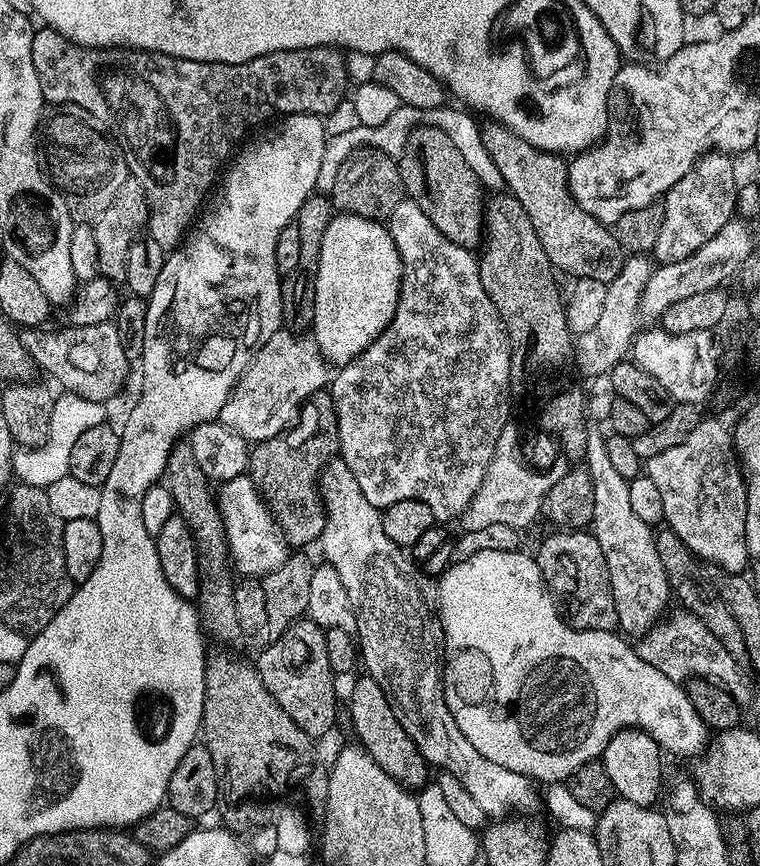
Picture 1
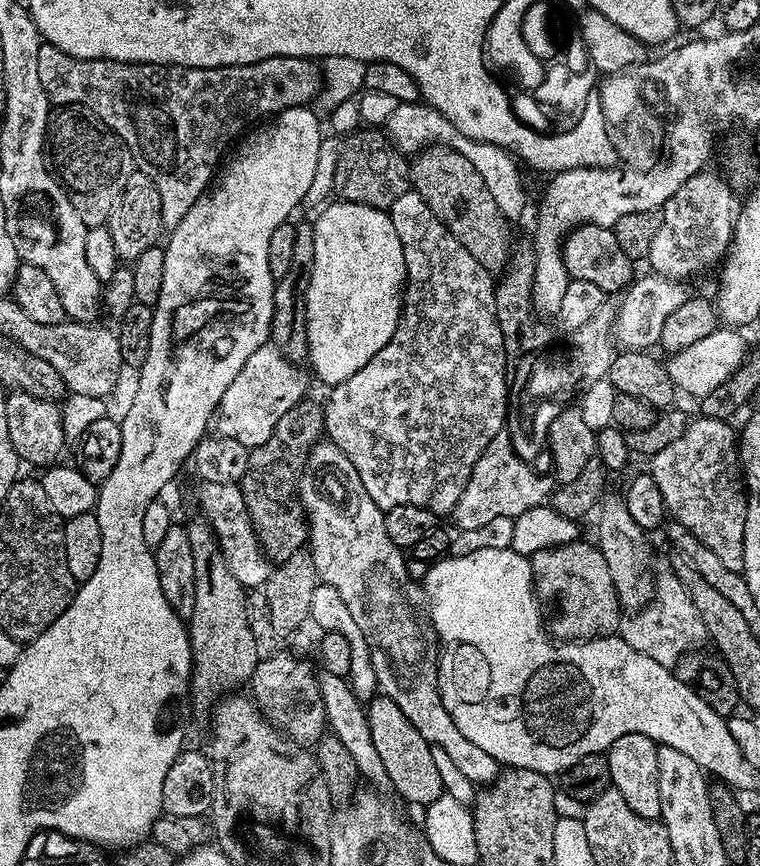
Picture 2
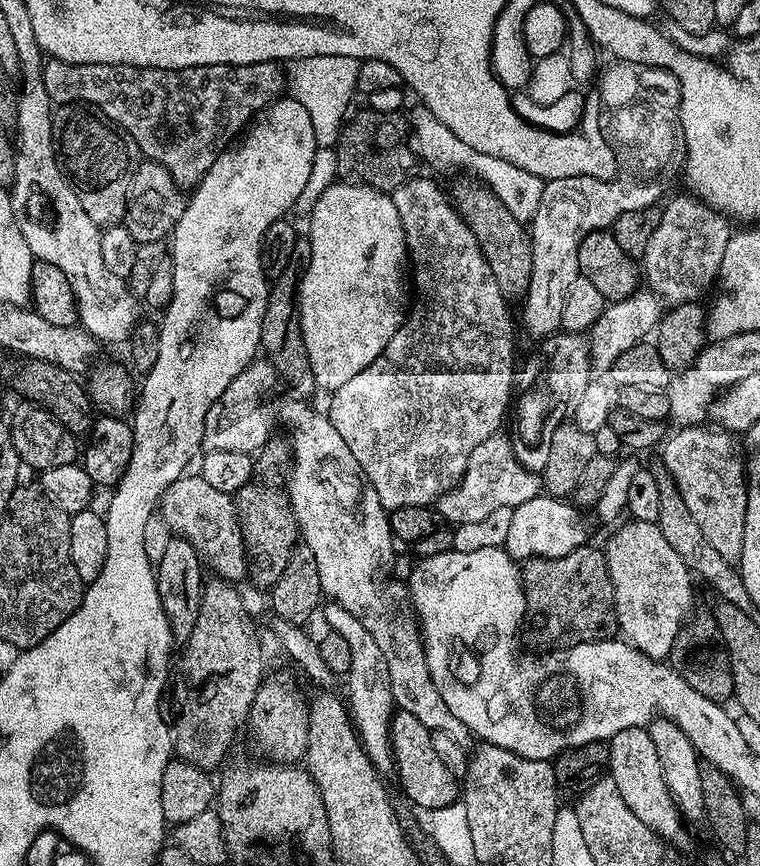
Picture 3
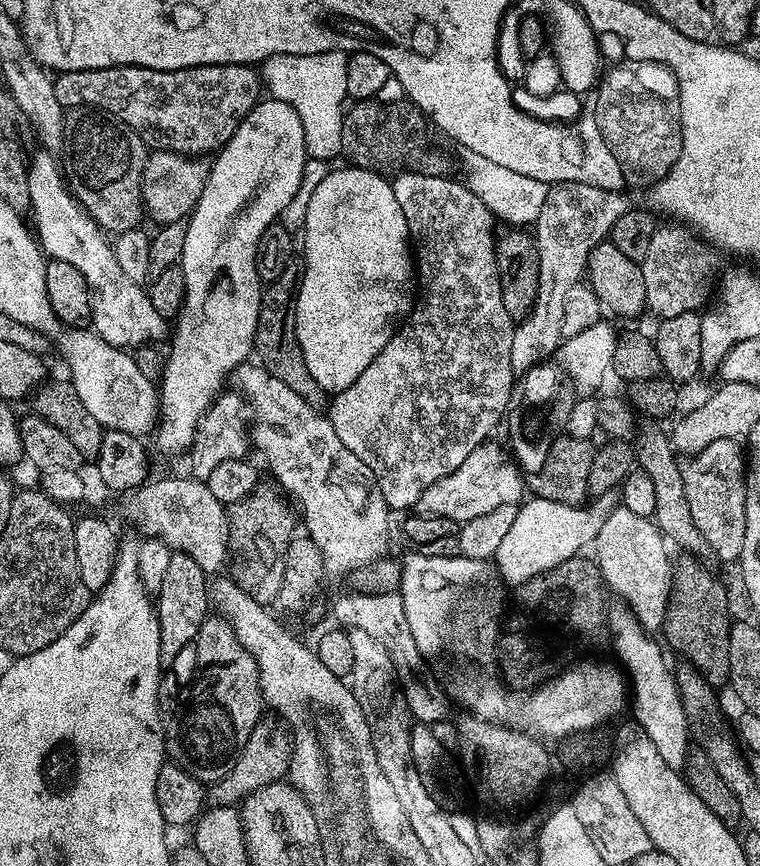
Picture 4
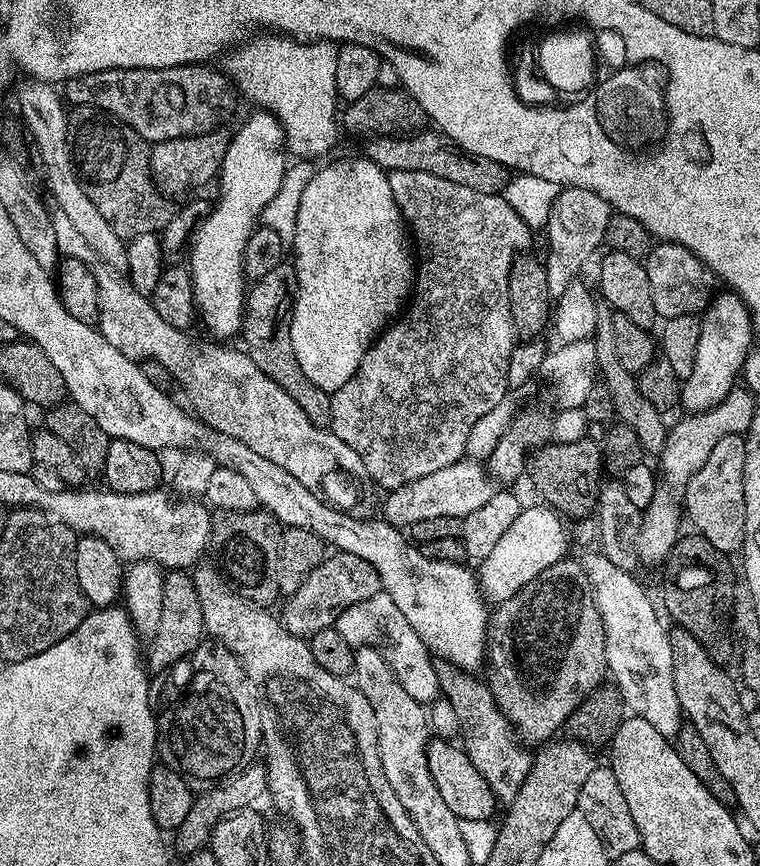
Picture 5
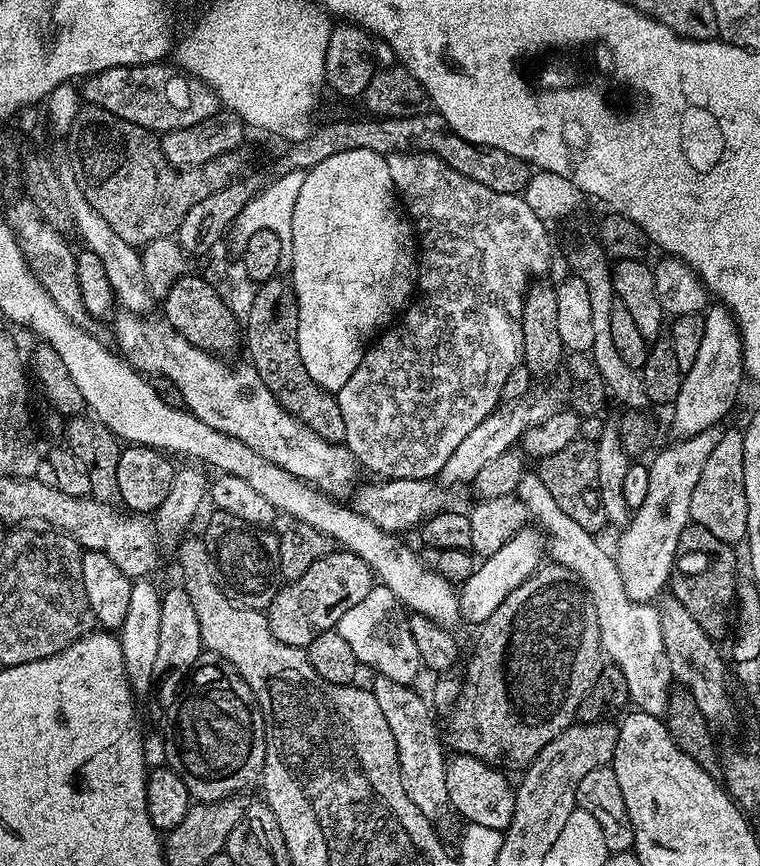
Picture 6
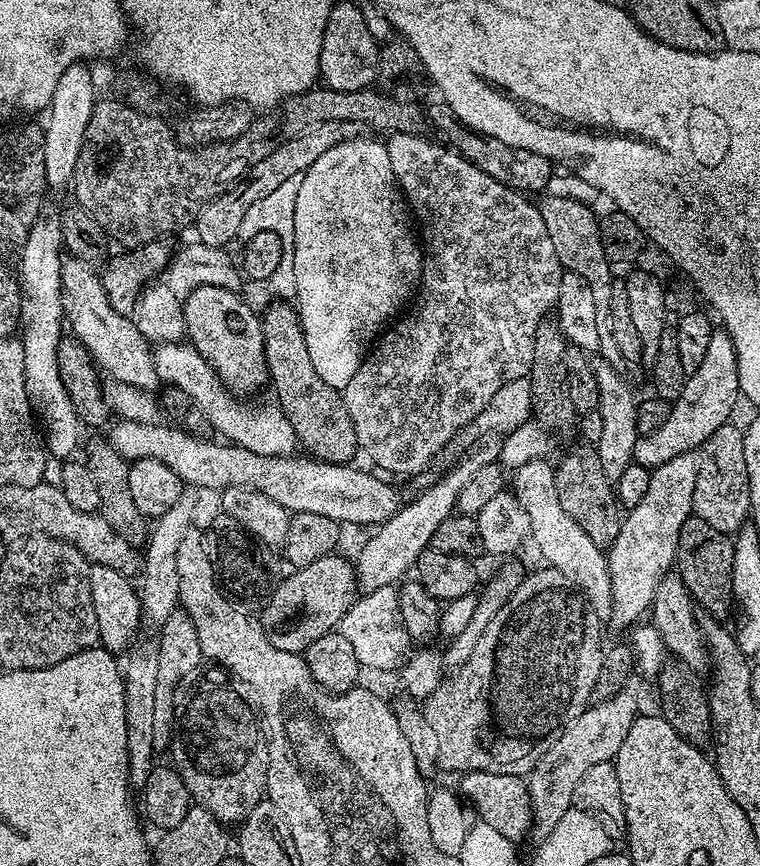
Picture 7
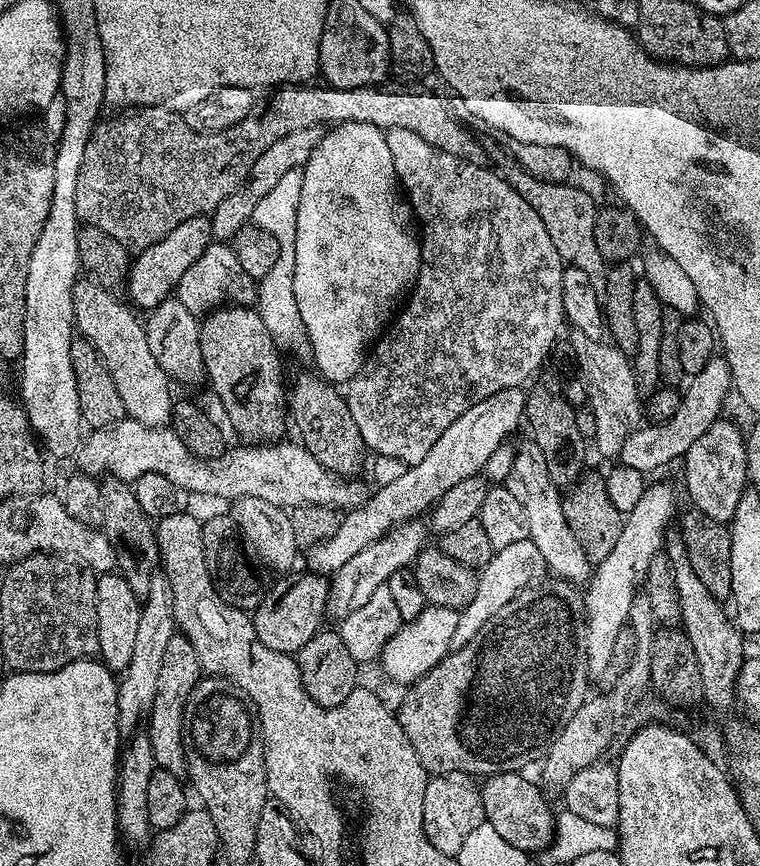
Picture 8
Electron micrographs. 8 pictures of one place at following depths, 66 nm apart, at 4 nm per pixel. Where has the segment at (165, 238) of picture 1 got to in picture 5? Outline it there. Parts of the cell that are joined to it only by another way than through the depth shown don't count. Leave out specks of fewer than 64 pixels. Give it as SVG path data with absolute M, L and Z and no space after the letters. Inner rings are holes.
M198 63L173 68L107 68L67 81L63 85L62 96L69 105L89 104L92 108L101 108L104 111L101 113L130 125L141 138L157 144L170 138L186 138L213 132L225 123L224 119L231 114L232 107L238 101L238 93L223 71L215 72L210 67L212 66Z

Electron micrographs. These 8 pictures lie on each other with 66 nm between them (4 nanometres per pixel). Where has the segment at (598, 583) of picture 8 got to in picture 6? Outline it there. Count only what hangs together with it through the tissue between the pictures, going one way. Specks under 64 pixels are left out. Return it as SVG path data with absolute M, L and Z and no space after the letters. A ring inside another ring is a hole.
M715 426L693 436L673 439L673 444L666 445L650 460L650 487L646 498L642 506L631 513L628 525L619 533L620 541L614 547L618 574L622 574L626 594L630 594L632 600L652 602L665 591L676 566L678 538L682 538L682 530L686 530L692 518L690 498L694 486L698 486L702 469L706 467L714 446L718 446L721 435L721 429Z

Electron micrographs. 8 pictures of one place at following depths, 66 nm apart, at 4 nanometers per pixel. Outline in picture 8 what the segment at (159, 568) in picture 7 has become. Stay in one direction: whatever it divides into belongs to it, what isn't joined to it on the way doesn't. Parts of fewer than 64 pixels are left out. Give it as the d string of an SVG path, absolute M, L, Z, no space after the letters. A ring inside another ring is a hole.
M158 574L150 582L150 594L143 597L140 606L138 631L134 634L134 655L130 658L130 666L124 669L118 680L116 697L121 733L135 733L139 729L136 728L139 724L141 727L146 714L151 713L154 694L158 690L158 674L162 670L162 658L166 655L166 645L177 632L176 619L172 613L170 582L162 574Z

